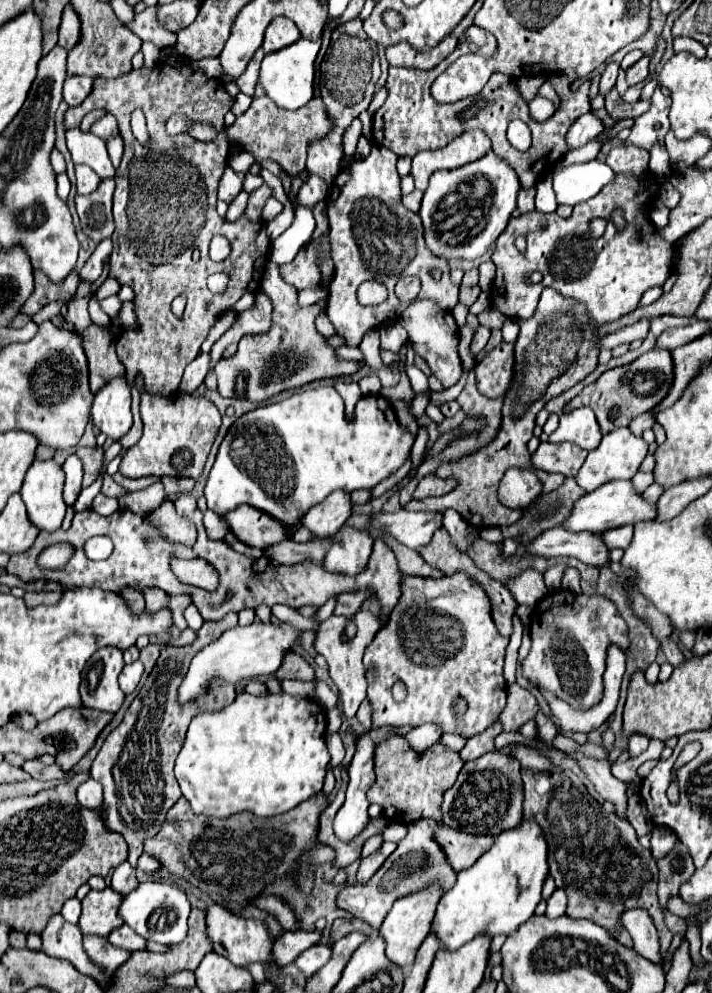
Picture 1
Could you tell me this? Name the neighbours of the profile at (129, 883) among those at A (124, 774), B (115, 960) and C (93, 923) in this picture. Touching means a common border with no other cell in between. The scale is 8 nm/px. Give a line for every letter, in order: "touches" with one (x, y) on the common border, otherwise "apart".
A: touches (130, 864)
B: apart
C: touches (116, 891)

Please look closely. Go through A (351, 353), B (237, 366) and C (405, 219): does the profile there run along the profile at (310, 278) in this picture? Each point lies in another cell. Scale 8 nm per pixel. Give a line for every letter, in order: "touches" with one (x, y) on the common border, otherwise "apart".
A: apart
B: touches (285, 280)
C: touches (329, 245)

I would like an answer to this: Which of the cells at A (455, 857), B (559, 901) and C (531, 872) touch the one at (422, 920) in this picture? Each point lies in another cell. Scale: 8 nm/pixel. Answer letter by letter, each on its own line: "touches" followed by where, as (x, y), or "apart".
A: apart
B: apart
C: touches (435, 912)

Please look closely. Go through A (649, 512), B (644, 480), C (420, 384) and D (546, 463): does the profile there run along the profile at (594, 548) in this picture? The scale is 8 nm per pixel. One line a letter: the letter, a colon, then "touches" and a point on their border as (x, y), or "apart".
A: touches (581, 530)
B: apart
C: apart
D: apart

